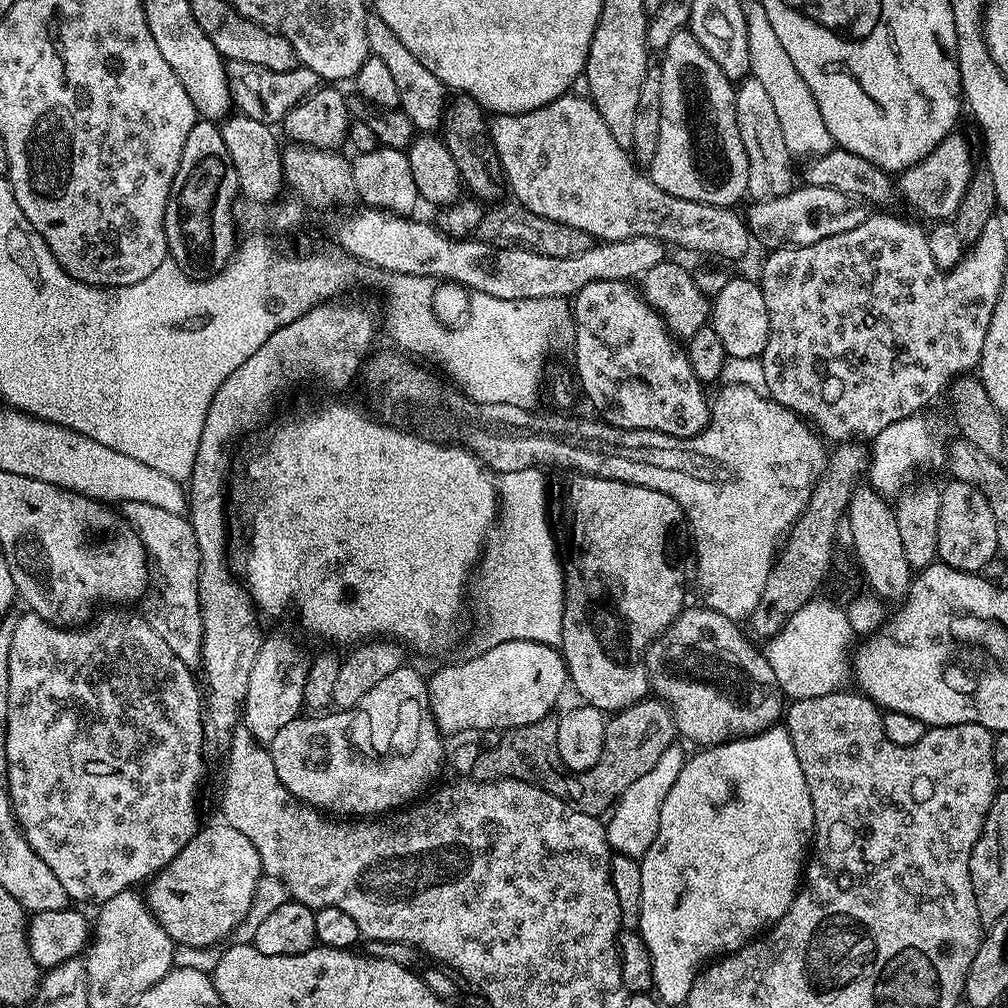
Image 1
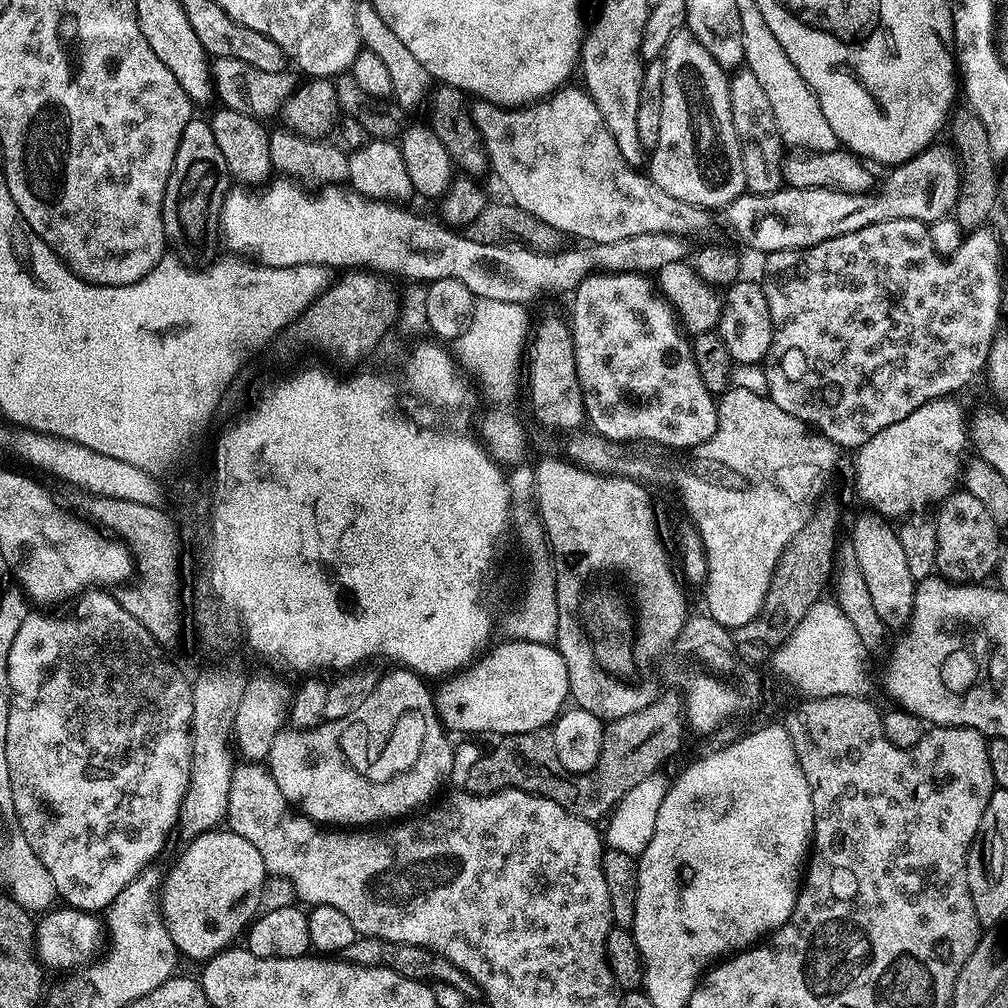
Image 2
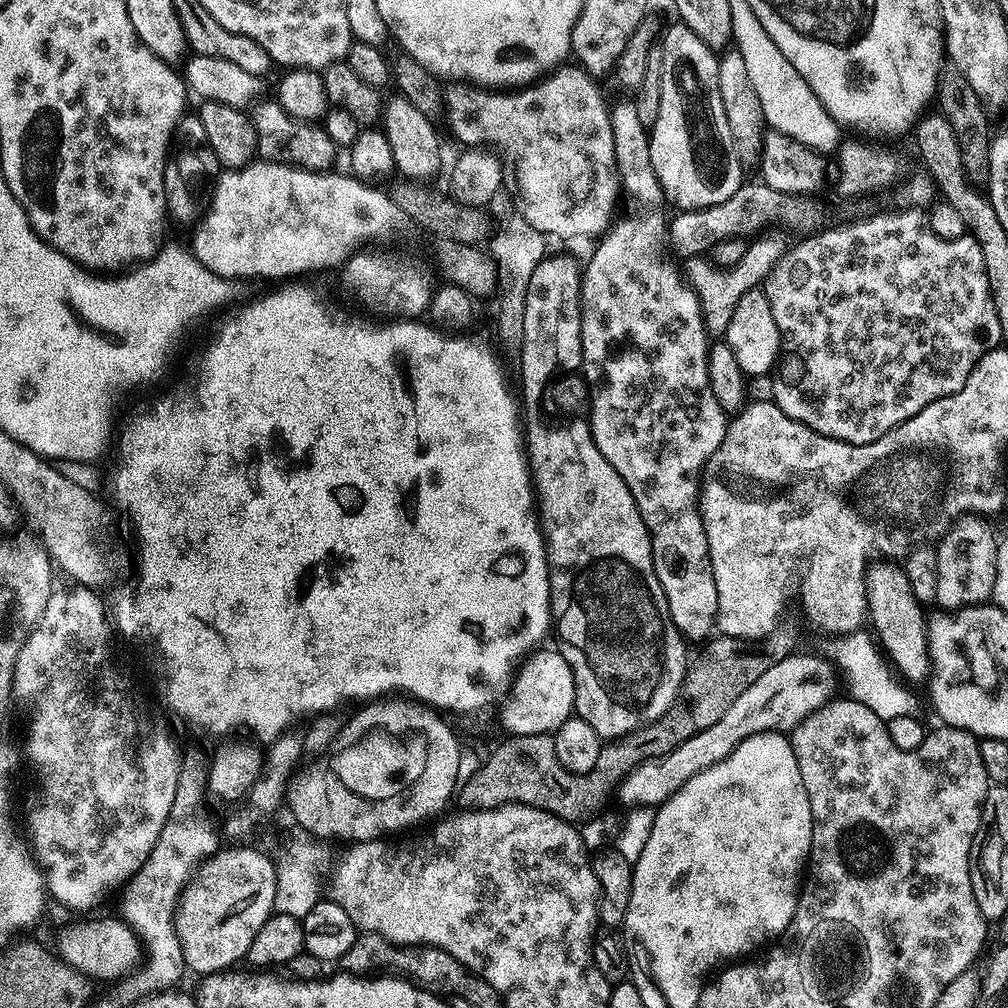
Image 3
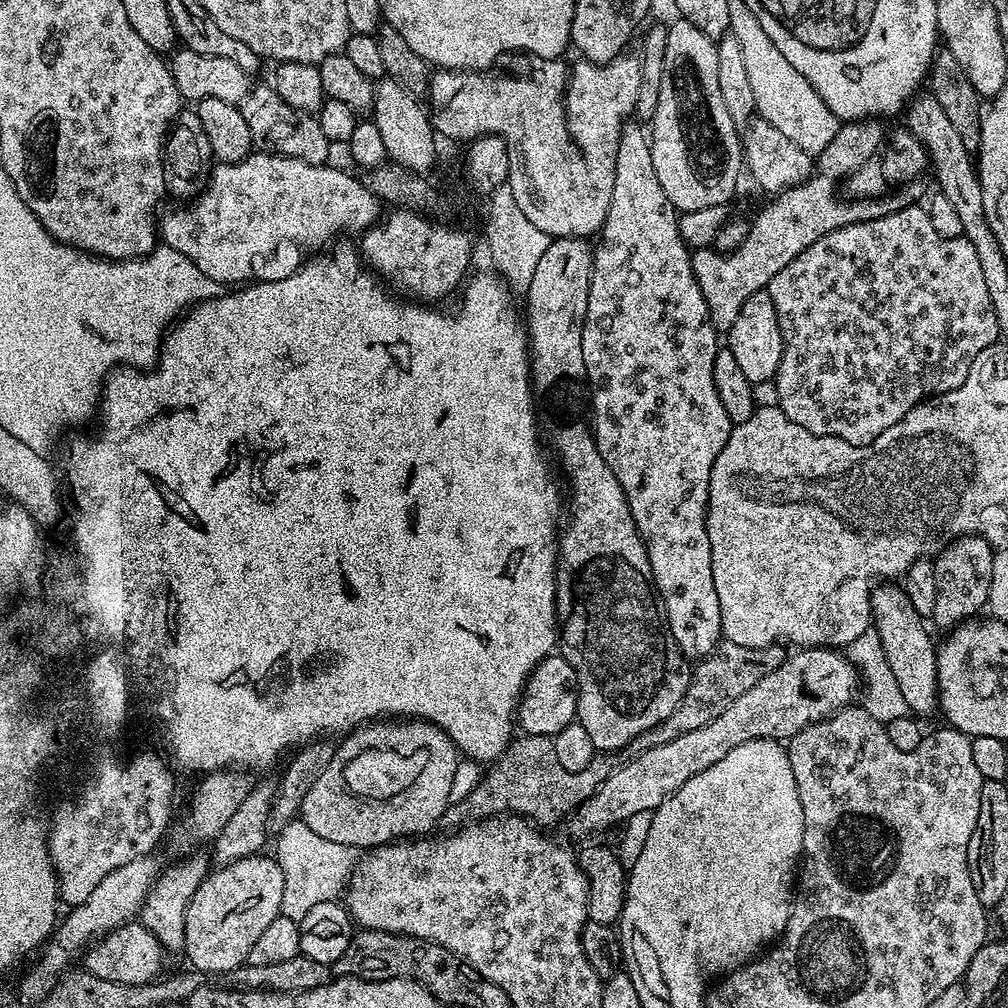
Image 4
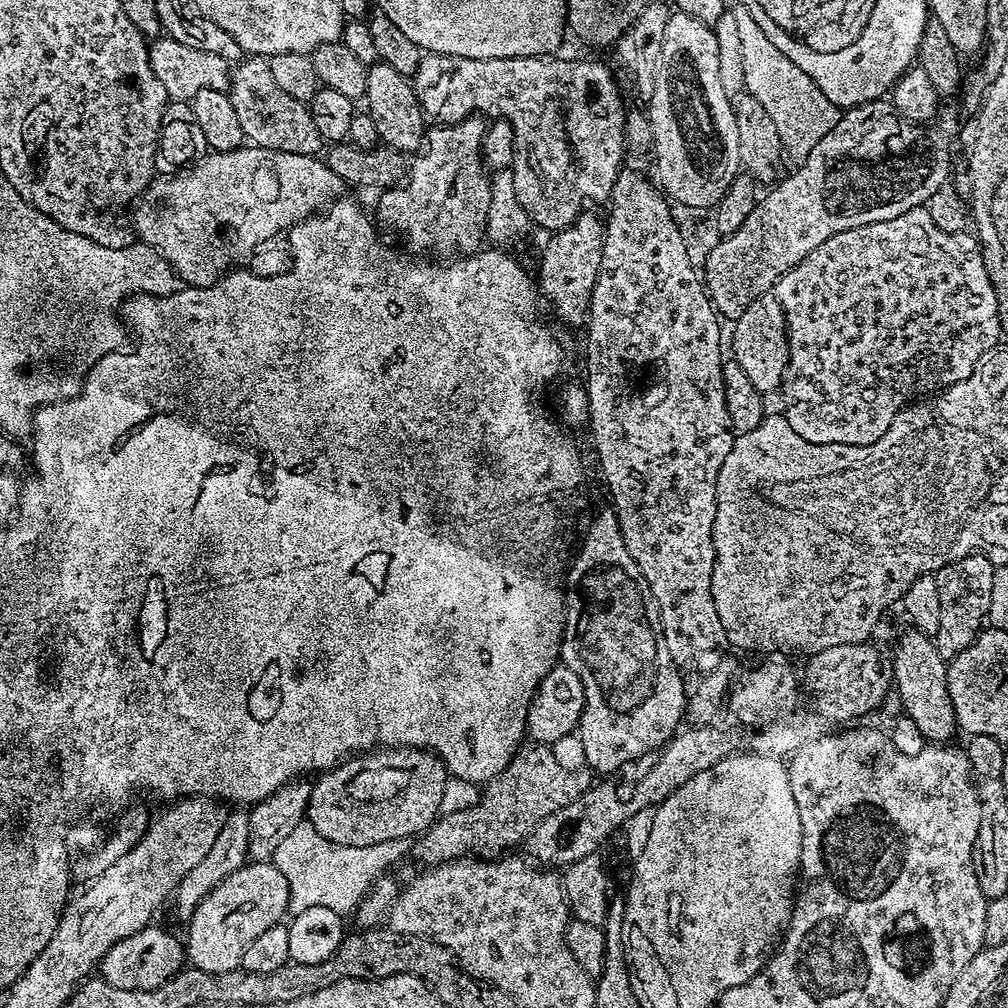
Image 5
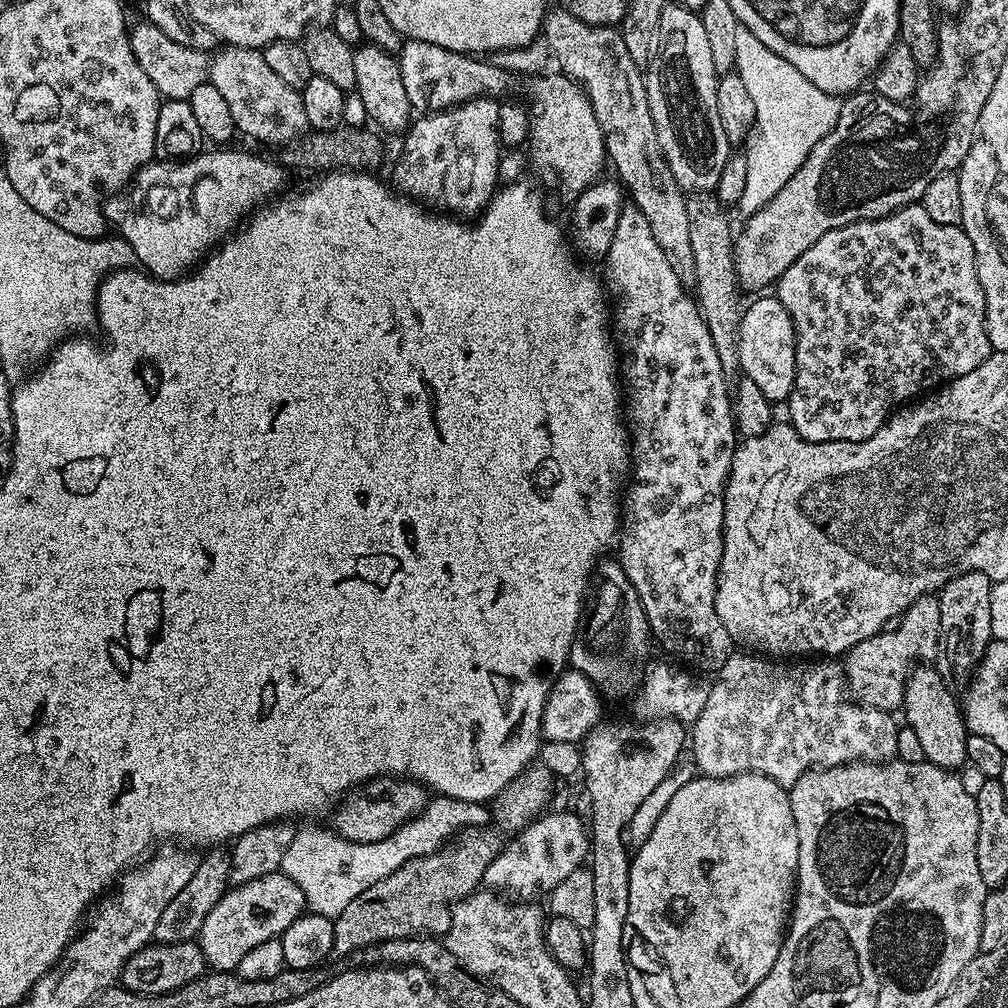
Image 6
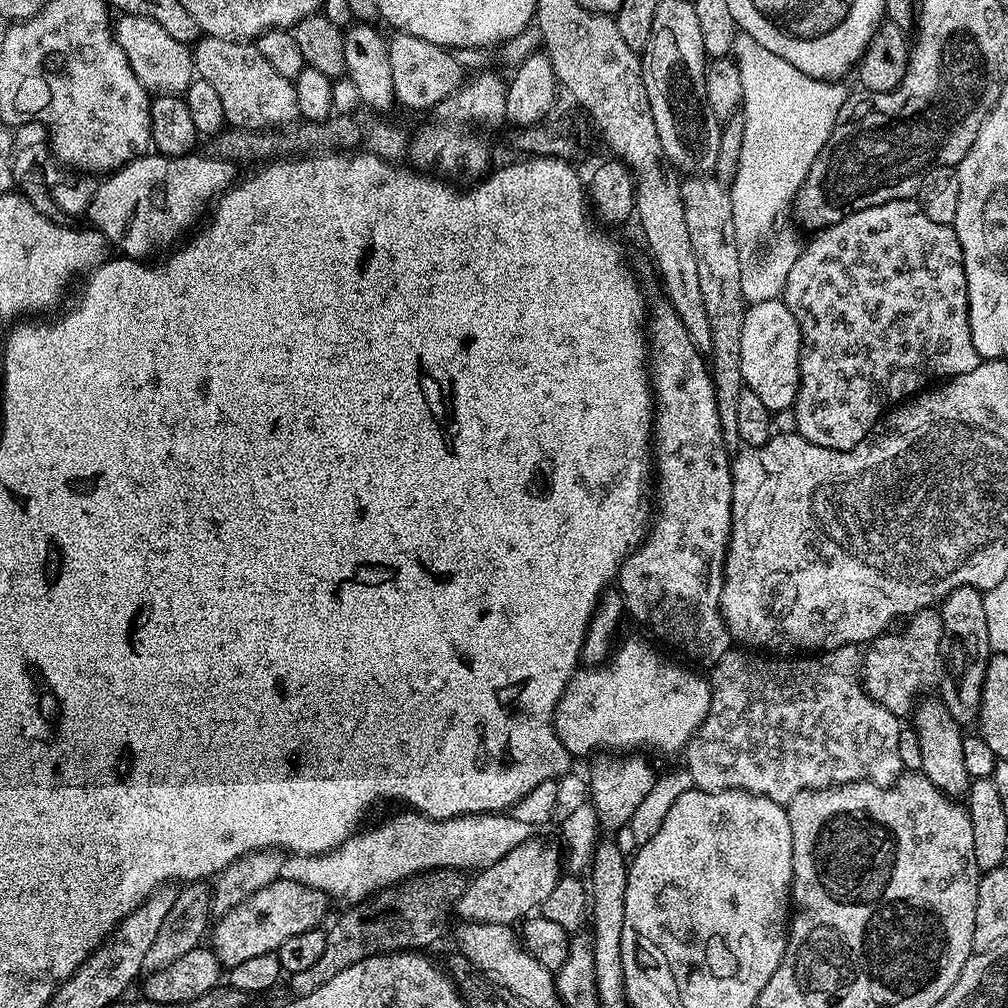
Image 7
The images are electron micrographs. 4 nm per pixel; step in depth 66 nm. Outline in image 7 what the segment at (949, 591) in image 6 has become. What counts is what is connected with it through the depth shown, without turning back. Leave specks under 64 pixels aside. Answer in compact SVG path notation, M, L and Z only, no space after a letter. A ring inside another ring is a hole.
M964 585L946 597L939 605L938 611L944 627L942 638L944 670L938 685L938 696L950 710L954 722L958 722L961 726L975 725L980 719L982 686L986 682L986 670L992 652L990 634L986 626L984 592L976 587Z

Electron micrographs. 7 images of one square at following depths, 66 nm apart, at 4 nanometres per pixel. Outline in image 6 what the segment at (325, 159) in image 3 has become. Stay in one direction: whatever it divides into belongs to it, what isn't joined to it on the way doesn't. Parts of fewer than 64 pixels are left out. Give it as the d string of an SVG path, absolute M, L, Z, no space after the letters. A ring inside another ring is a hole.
M224 46L213 51L208 62L208 80L214 86L218 86L218 91L228 104L230 115L234 118L234 126L241 137L249 136L250 139L261 140L264 144L285 146L309 131L300 89L286 86L286 82L282 82L282 78L278 78L278 74L274 74L274 70L266 62L261 49Z

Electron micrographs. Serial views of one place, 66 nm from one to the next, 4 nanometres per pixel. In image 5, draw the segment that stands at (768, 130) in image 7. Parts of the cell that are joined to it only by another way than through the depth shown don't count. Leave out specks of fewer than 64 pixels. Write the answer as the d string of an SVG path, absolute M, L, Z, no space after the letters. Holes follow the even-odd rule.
M737 7L734 13L738 24L739 44L742 45L744 87L747 95L762 102L762 110L770 114L780 135L781 145L787 151L789 148L799 158L807 157L814 146L818 146L818 142L822 142L822 138L826 138L826 134L834 130L842 115L841 109L836 108L834 102L830 102L830 98L826 98L826 94L818 90L810 74L802 74L802 70L798 70L798 66L794 66L794 62L790 62L786 54L782 54L782 50L778 50L778 46L774 46L774 42L766 38L766 34L756 32L758 24L754 22L754 18L748 20L750 14L746 9Z

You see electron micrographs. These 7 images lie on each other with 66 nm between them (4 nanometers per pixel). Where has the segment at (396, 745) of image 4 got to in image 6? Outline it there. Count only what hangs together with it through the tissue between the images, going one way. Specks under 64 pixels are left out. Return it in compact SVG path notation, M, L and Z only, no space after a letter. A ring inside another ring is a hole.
M411 778L370 780L367 784L349 791L339 801L341 804L332 816L331 827L336 835L350 842L378 842L408 820L415 820L424 811L429 799L424 785Z

